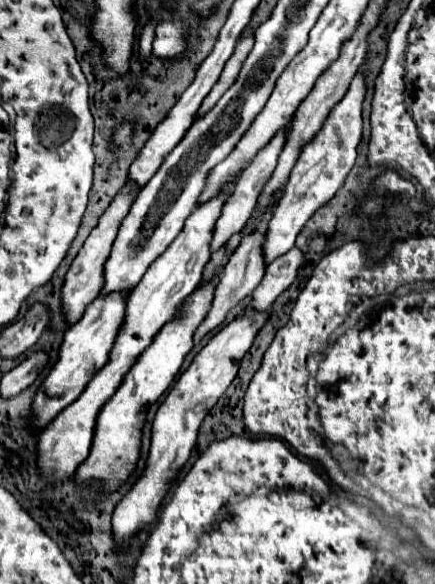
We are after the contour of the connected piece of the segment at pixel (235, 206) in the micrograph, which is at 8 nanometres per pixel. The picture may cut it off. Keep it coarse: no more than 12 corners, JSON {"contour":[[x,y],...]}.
{"contour":[[288,126],[238,176],[212,250],[244,228],[284,148]]}

